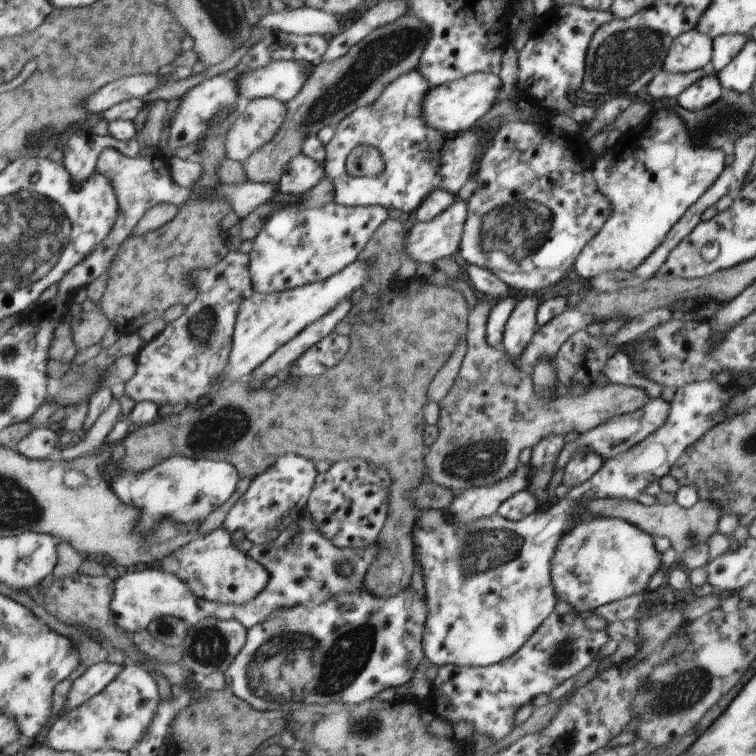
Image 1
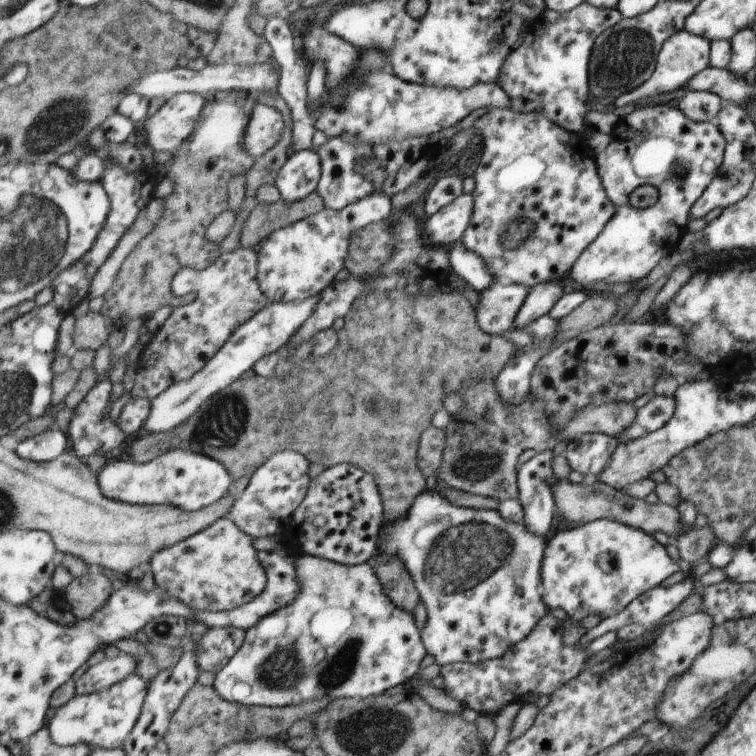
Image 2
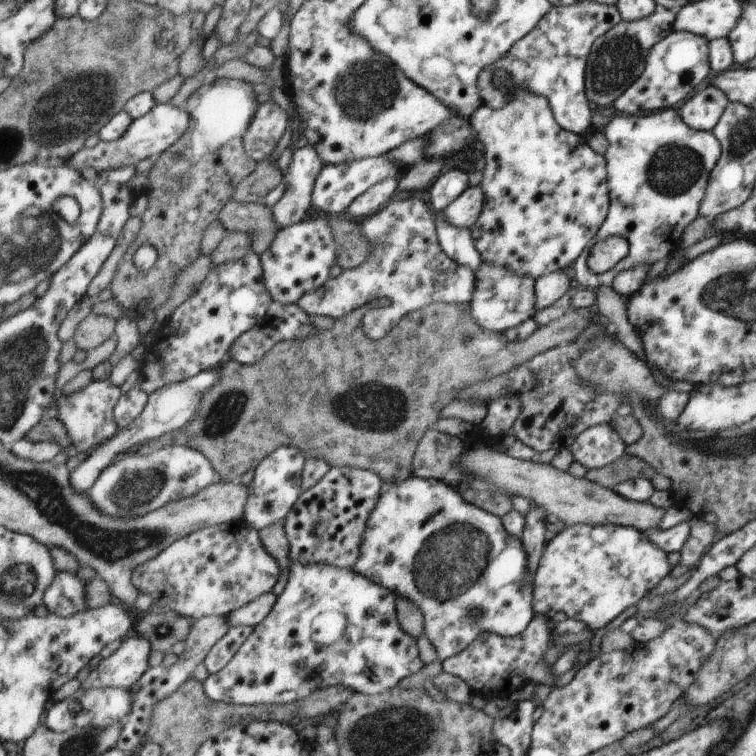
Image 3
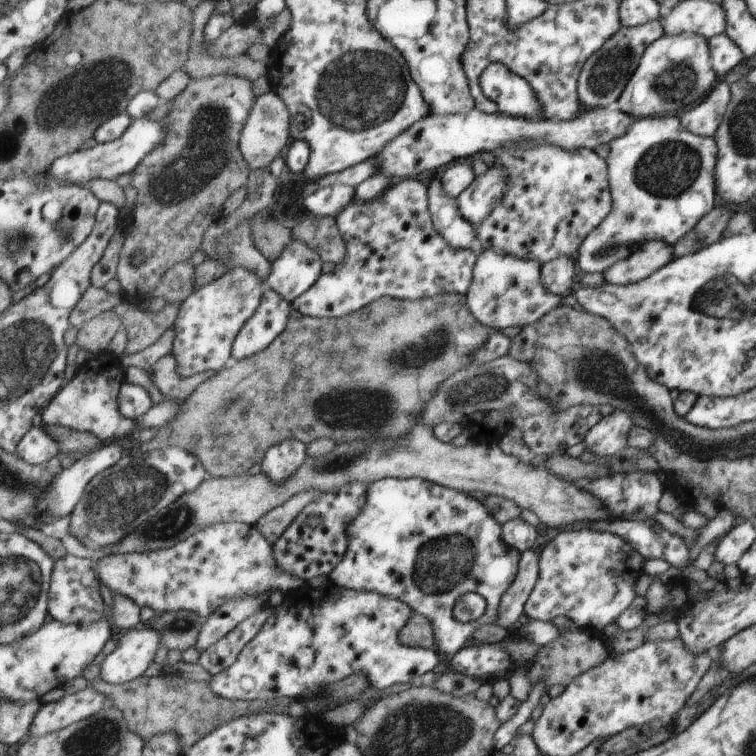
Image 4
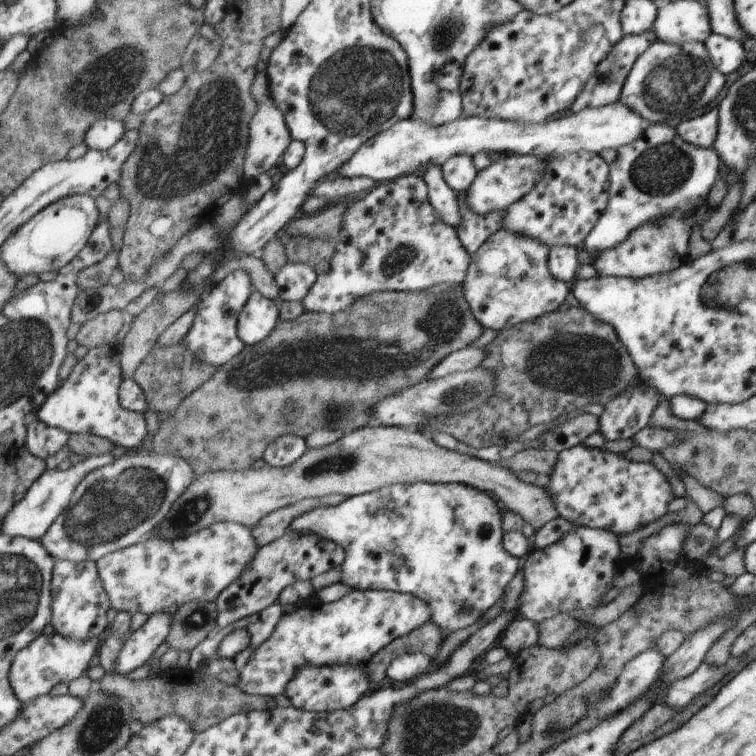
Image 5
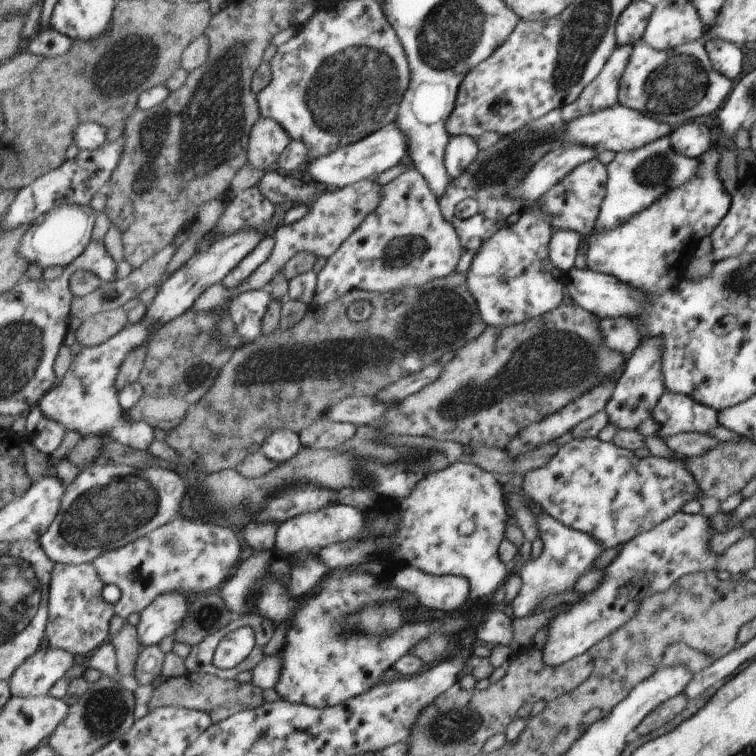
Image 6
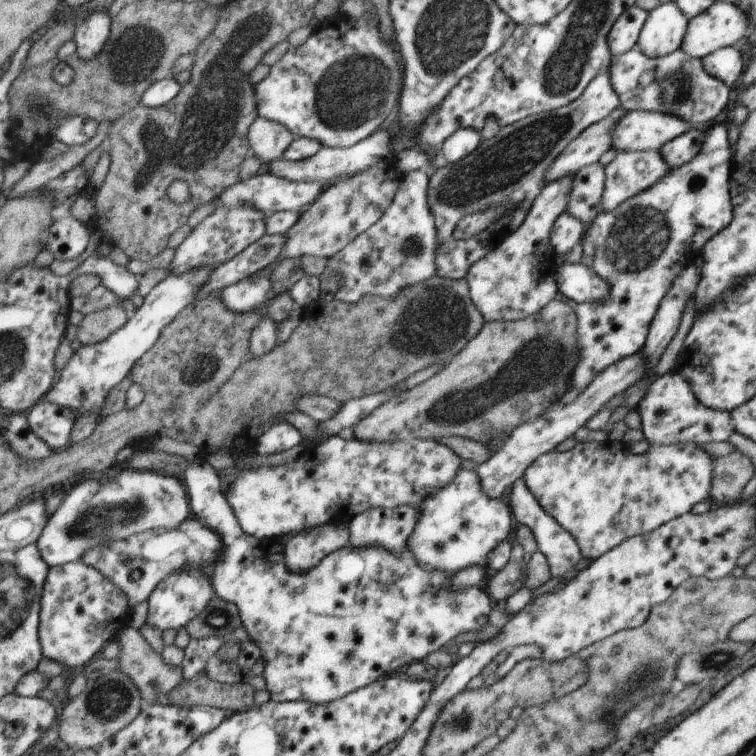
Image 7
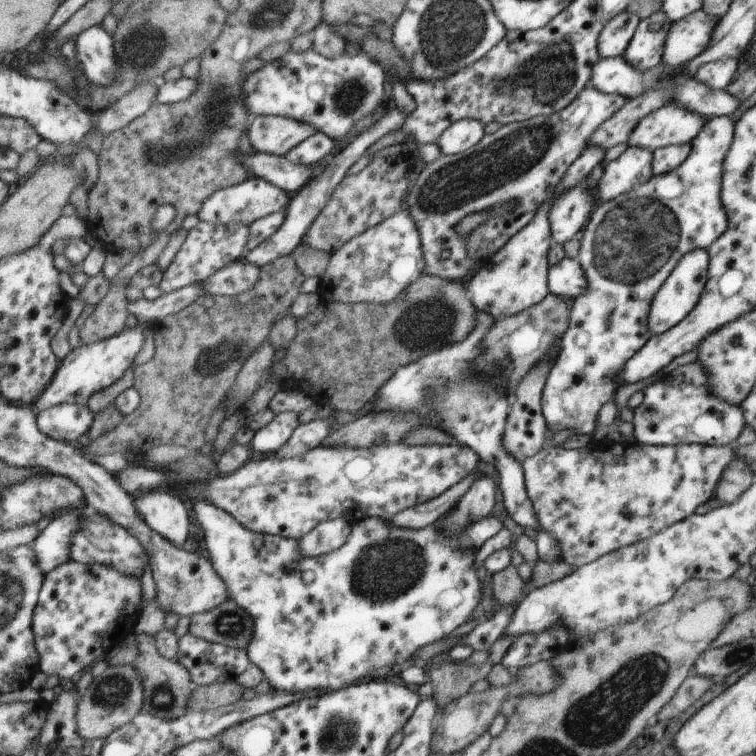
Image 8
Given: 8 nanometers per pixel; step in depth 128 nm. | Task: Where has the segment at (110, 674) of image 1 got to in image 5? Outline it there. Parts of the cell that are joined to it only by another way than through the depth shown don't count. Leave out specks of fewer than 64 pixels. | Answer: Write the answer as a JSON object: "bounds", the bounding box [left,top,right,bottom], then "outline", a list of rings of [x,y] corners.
{"bounds":[116,610,174,674],"outline":[[[166,610],[150,615],[147,622],[132,635],[122,649],[122,654],[116,662],[116,673],[130,674],[149,663],[150,658],[155,656],[162,644],[170,638],[172,622],[174,616]]]}

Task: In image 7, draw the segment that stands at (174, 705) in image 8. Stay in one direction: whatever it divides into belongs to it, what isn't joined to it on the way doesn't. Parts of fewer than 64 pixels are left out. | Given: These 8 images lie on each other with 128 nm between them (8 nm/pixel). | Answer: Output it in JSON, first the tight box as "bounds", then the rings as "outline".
{"bounds":[119,626,186,705],"outline":[[[128,626],[122,632],[119,641],[123,652],[120,668],[126,674],[130,674],[135,684],[141,689],[145,705],[170,705],[168,697],[172,694],[172,690],[186,680],[183,666],[168,664],[164,655],[154,651],[141,629]]]}

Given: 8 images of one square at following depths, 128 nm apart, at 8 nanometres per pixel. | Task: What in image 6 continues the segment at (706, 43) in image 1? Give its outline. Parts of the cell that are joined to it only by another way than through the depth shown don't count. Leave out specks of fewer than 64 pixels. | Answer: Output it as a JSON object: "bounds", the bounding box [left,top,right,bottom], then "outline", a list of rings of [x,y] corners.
{"bounds":[620,40,732,128],"outline":[[[696,40],[670,50],[658,50],[638,42],[632,48],[629,64],[622,74],[620,103],[658,122],[678,128],[688,120],[712,114],[726,102],[732,82],[710,66],[703,40]]]}

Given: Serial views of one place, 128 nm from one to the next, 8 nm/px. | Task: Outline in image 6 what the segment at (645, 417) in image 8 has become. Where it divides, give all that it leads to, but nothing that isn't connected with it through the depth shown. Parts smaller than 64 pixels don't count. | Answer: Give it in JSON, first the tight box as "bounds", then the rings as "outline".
{"bounds":[652,389,720,438],"outline":[[[667,389],[658,400],[652,419],[660,426],[656,434],[660,438],[691,432],[709,435],[720,424],[716,409],[703,405],[691,396]]]}

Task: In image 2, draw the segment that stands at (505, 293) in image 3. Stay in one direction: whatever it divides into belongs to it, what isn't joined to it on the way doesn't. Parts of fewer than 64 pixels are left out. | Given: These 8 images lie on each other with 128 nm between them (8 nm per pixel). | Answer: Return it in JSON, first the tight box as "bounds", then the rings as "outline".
{"bounds":[476,277,529,335],"outline":[[[493,277],[492,286],[480,292],[480,302],[476,306],[478,324],[491,335],[505,335],[516,322],[529,288],[524,284],[504,284]]]}

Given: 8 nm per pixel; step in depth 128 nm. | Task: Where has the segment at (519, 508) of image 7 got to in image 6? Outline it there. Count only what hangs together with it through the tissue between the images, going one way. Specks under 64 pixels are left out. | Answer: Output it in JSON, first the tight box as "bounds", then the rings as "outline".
{"bounds":[511,499,602,618],"outline":[[[528,499],[528,510],[532,510],[536,518],[540,519],[539,534],[544,541],[544,548],[538,558],[528,560],[519,570],[522,587],[511,602],[515,618],[530,616],[548,598],[572,592],[576,582],[582,578],[582,574],[590,572],[594,568],[596,558],[602,554],[602,544],[594,540],[593,536],[566,527],[561,521],[552,518],[542,507],[536,505],[532,499]]]}

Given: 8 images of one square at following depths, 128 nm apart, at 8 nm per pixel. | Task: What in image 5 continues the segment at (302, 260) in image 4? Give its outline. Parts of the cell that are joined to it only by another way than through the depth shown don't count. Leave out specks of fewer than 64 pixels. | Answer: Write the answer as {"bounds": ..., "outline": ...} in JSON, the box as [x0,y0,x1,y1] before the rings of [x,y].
{"bounds":[277,263,317,301],"outline":[[[286,263],[278,272],[277,281],[282,301],[301,301],[317,282],[317,274],[314,268],[306,263]]]}

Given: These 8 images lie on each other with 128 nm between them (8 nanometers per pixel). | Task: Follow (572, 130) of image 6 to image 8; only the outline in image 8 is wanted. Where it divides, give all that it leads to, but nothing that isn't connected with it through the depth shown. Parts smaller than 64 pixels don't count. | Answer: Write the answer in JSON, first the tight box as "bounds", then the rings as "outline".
{"bounds":[629,103,705,151],"outline":[[[675,103],[658,108],[640,120],[630,134],[629,145],[651,151],[667,146],[690,144],[704,126],[705,120]]]}

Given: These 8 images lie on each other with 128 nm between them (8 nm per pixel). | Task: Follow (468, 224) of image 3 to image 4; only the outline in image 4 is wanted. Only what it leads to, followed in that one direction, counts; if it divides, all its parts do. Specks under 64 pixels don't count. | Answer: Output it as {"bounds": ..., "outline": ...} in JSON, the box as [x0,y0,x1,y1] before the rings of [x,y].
{"bounds":[457,164,508,226],"outline":[[[494,164],[484,174],[475,177],[472,184],[457,196],[458,208],[473,226],[479,225],[502,202],[508,192],[508,174]]]}

